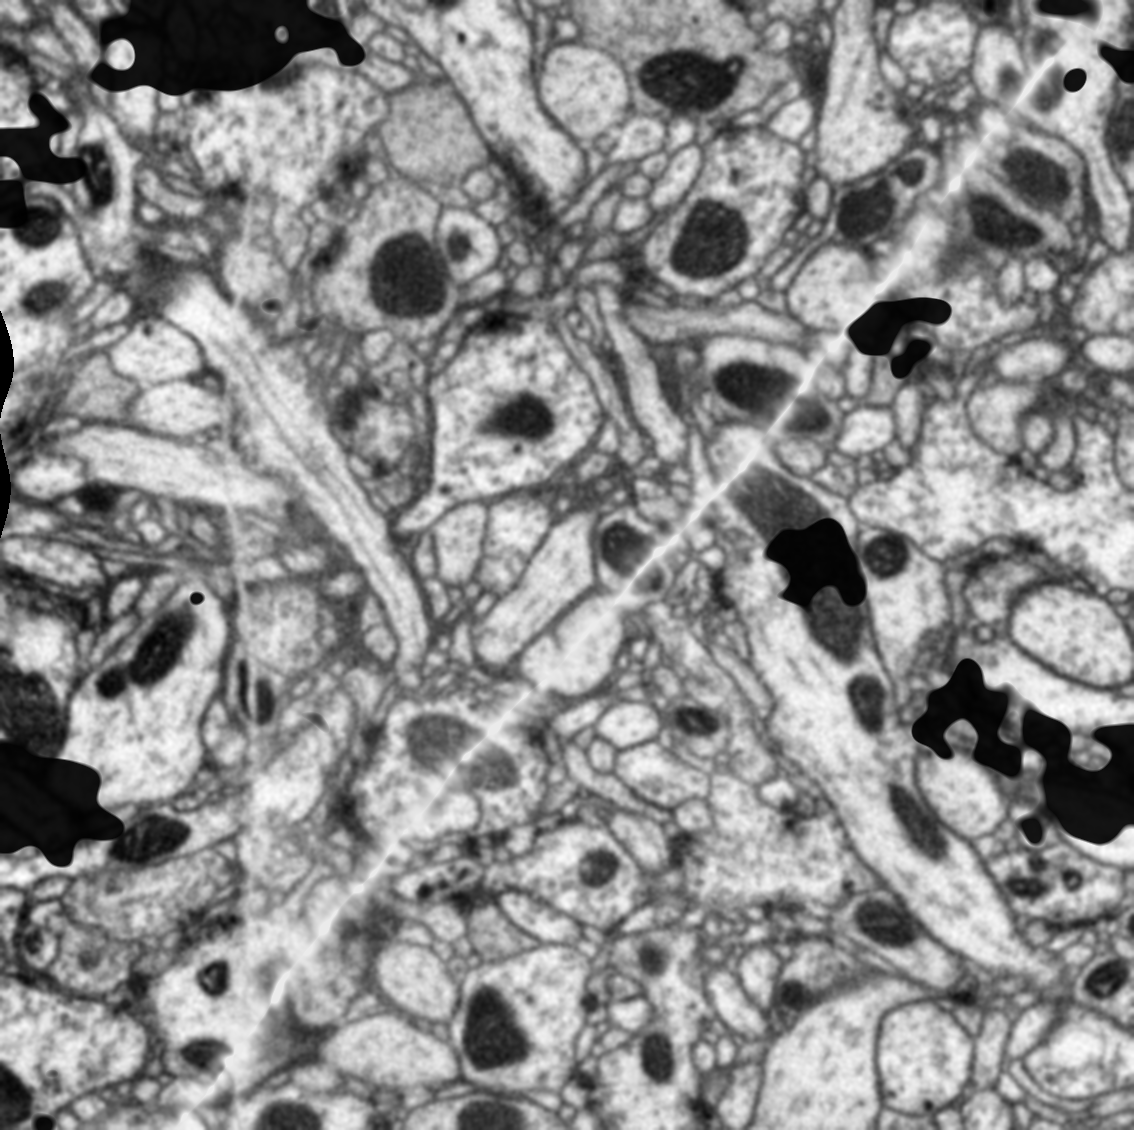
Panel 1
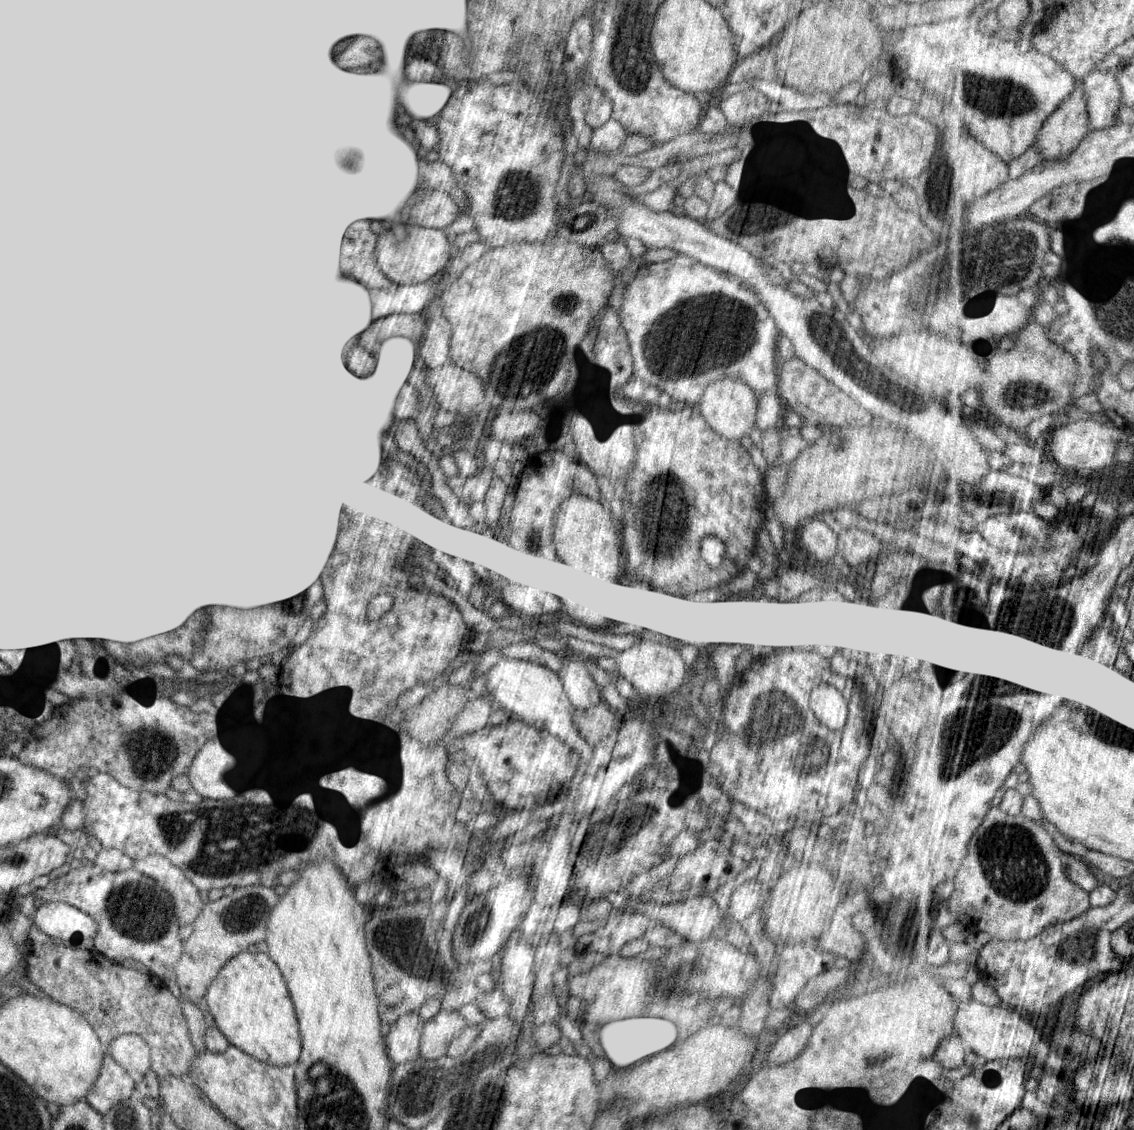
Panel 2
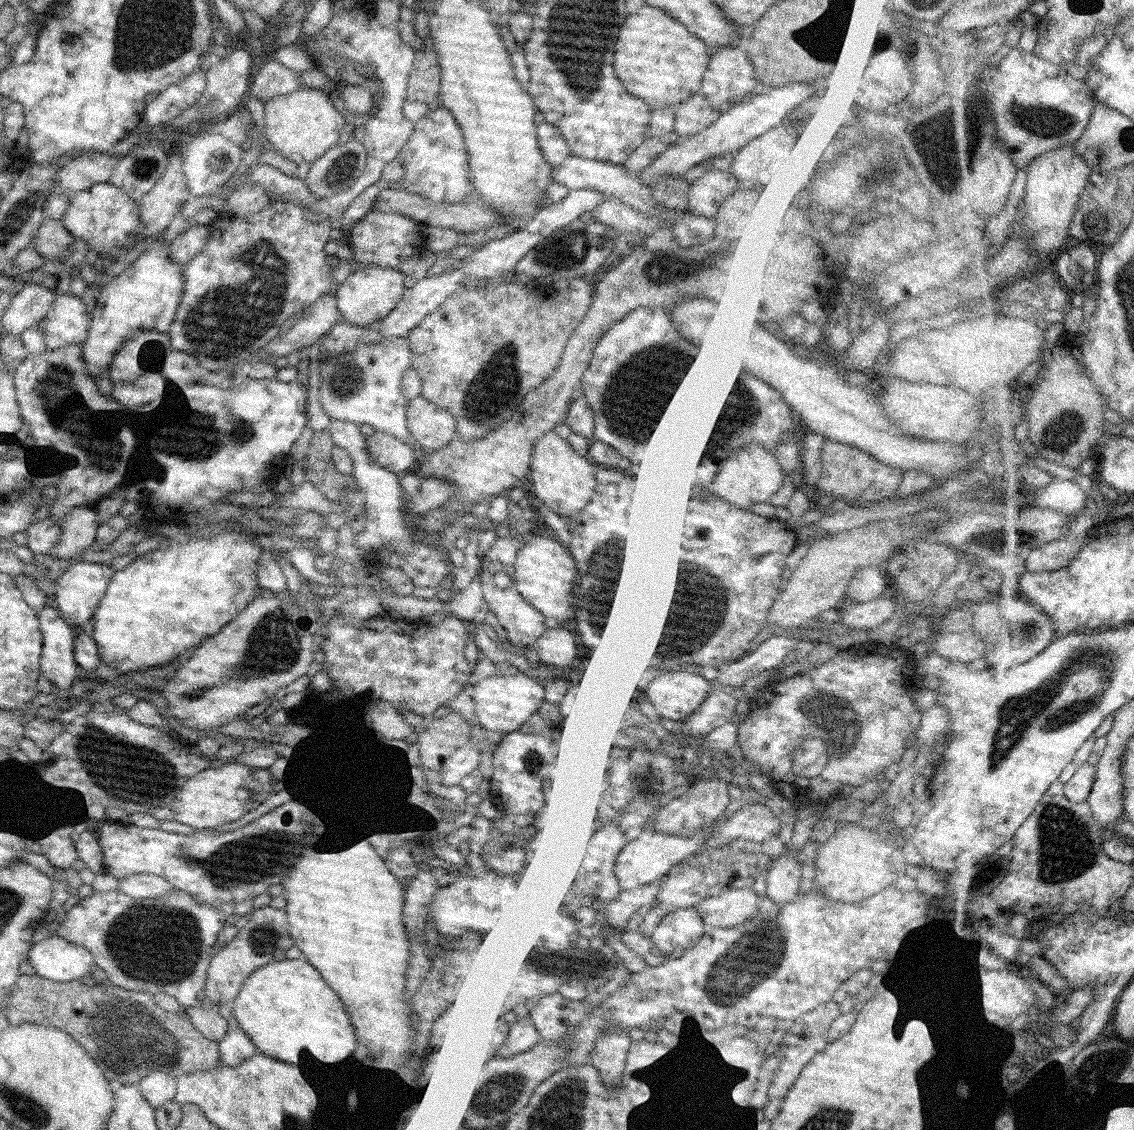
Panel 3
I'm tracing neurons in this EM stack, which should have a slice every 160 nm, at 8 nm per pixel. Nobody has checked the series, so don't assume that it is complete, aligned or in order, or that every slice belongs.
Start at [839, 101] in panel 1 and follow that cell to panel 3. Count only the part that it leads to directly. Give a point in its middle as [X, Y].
[304, 125]

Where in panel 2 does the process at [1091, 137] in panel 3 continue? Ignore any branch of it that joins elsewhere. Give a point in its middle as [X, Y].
[1104, 96]

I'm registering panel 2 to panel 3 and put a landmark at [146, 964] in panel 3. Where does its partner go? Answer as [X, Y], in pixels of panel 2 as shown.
[133, 929]

